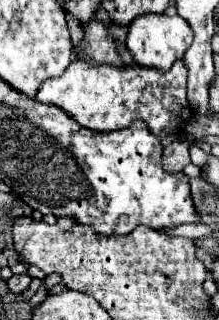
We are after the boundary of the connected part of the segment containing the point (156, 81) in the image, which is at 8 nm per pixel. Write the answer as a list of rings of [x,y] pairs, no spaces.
[[[75,61],[59,79],[49,79],[37,93],[37,101],[63,109],[79,125],[93,131],[115,131],[129,127],[135,119],[143,119],[157,137],[181,133],[195,117],[187,101],[187,67],[175,61],[165,73],[141,65],[89,65]]]

